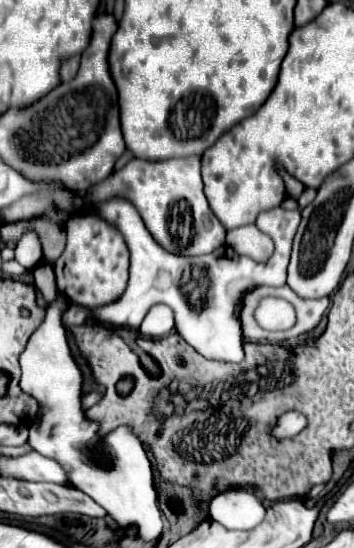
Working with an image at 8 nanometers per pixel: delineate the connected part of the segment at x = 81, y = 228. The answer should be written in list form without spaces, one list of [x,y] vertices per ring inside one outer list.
[[[90,212],[72,216],[66,222],[66,230],[68,242],[64,254],[54,264],[60,294],[66,294],[68,300],[88,308],[100,308],[110,302],[116,302],[128,286],[128,266],[130,266],[130,252],[120,230],[108,220]]]

